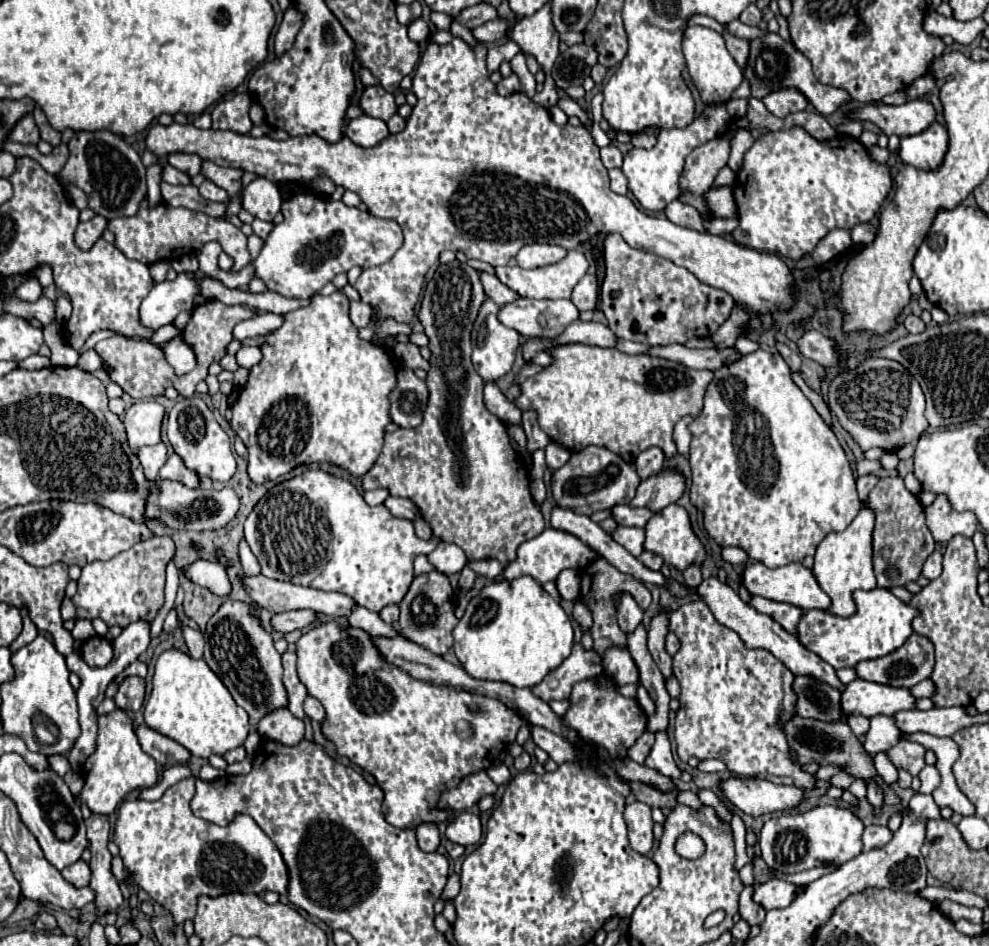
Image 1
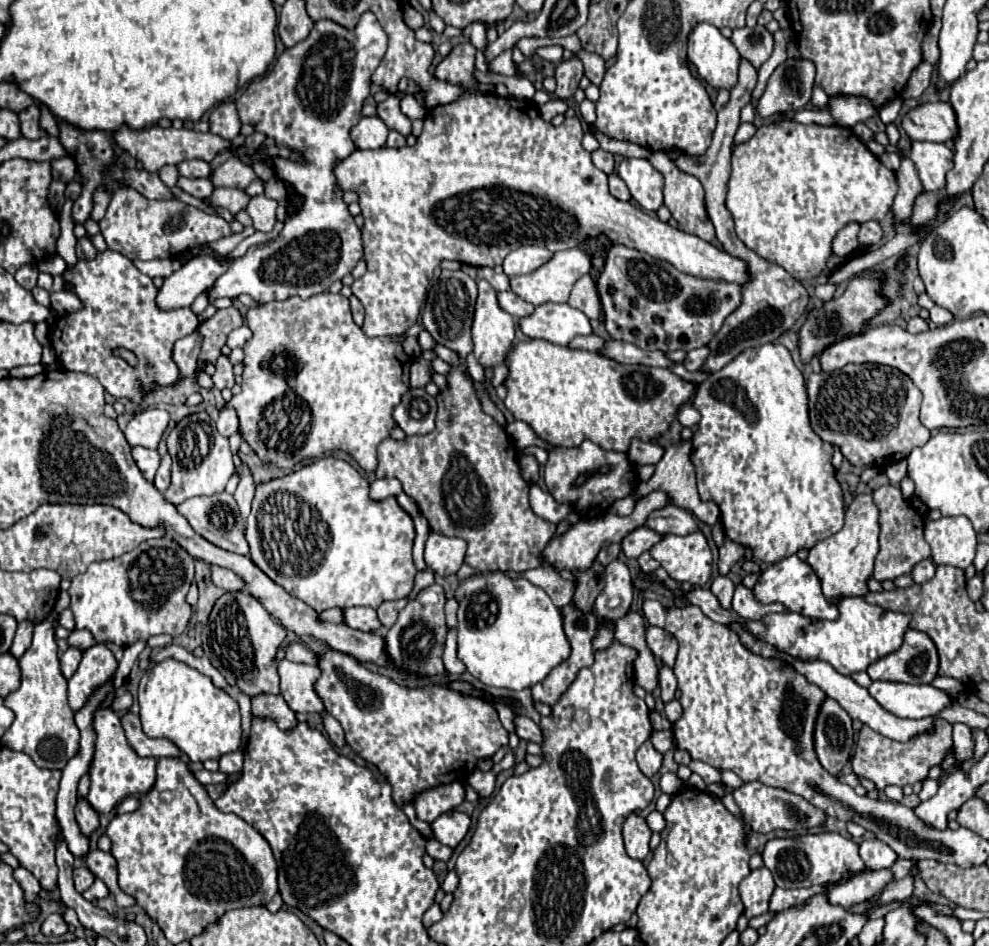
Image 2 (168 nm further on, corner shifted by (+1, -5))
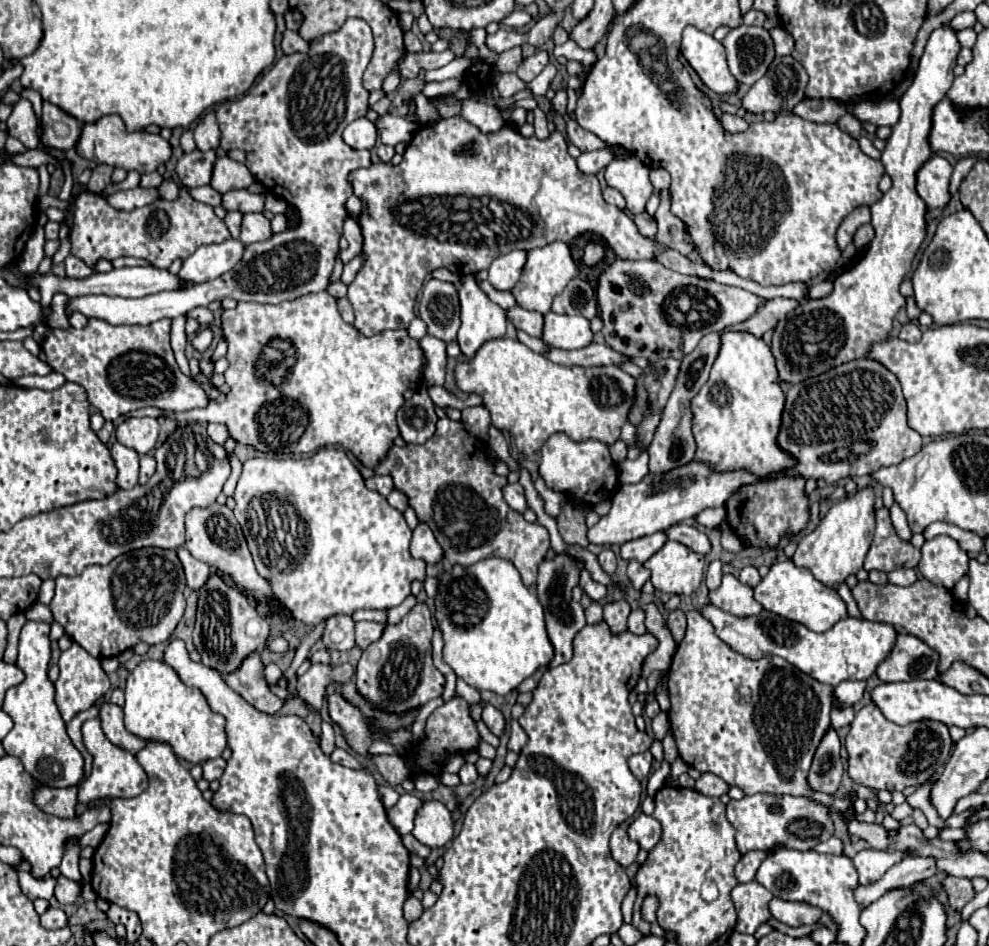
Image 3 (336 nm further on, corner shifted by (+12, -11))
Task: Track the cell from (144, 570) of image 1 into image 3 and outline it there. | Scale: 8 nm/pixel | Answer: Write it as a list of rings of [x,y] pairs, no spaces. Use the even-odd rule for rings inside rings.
[[[144,547],[136,549],[132,553],[120,555],[108,565],[88,565],[80,575],[76,577],[58,577],[56,579],[56,595],[50,603],[50,611],[54,615],[54,621],[58,621],[66,635],[72,637],[80,647],[84,647],[90,655],[96,659],[104,657],[116,657],[122,651],[138,645],[138,643],[148,643],[148,645],[158,645],[170,639],[172,631],[180,623],[184,615],[184,595],[176,587],[178,581],[182,581],[182,563],[172,549],[158,549],[158,547]]]

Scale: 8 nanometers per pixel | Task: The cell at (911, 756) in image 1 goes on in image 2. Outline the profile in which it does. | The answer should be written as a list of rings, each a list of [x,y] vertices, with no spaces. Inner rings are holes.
[[[941,717],[933,719],[933,733],[921,733],[921,737],[913,737],[913,741],[905,741],[905,743],[887,739],[881,733],[877,733],[877,731],[869,729],[867,725],[863,725],[863,729],[859,731],[855,755],[851,759],[853,771],[859,777],[871,779],[877,785],[877,791],[883,791],[887,785],[903,787],[905,783],[923,781],[923,779],[927,779],[929,769],[935,767],[935,765],[941,765],[941,761],[953,749],[951,733],[953,733],[953,725],[947,723]]]

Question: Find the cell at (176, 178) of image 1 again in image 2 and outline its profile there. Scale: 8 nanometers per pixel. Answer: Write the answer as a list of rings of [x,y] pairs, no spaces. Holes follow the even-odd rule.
[[[179,177],[177,185],[183,191],[187,191],[189,195],[199,197],[199,199],[207,199],[213,193],[213,189],[215,189],[209,179],[187,179],[187,177]]]

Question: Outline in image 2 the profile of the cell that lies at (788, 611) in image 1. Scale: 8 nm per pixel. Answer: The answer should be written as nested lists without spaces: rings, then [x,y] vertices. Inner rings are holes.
[[[739,583],[735,587],[735,595],[733,595],[733,603],[731,605],[745,619],[761,619],[767,613],[781,613],[781,611],[785,611],[785,607],[781,603],[769,603],[769,605],[759,603],[755,599],[753,591],[747,589],[743,583]]]

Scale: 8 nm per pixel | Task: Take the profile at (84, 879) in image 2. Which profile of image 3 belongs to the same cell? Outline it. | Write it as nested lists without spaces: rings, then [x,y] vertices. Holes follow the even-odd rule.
[[[60,875],[54,895],[56,895],[56,899],[60,903],[74,903],[78,899],[78,895],[80,895],[80,883],[72,881],[72,879],[66,879],[64,875]]]

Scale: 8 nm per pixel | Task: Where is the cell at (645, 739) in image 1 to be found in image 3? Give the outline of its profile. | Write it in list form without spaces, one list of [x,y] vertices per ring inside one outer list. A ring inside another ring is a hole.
[[[644,751],[644,753],[636,753],[636,755],[632,755],[630,759],[628,759],[628,767],[630,767],[630,771],[634,773],[634,777],[636,779],[646,779],[648,777],[648,773],[650,773],[650,765],[652,765],[652,753],[650,751]]]

